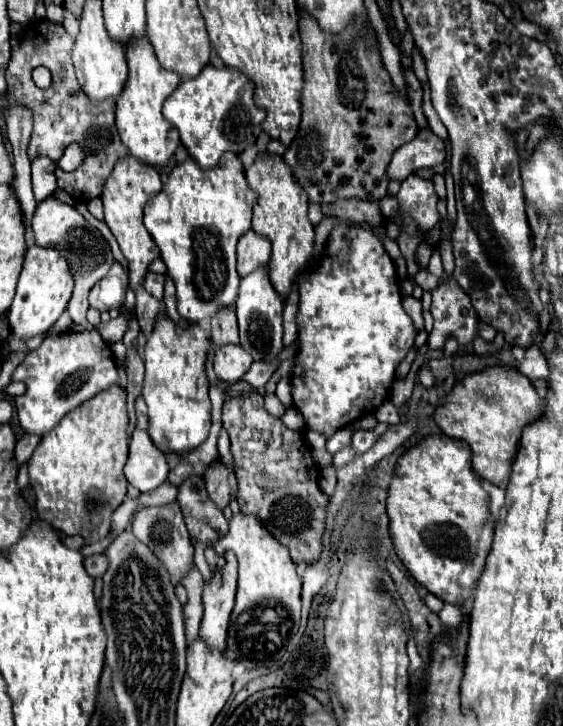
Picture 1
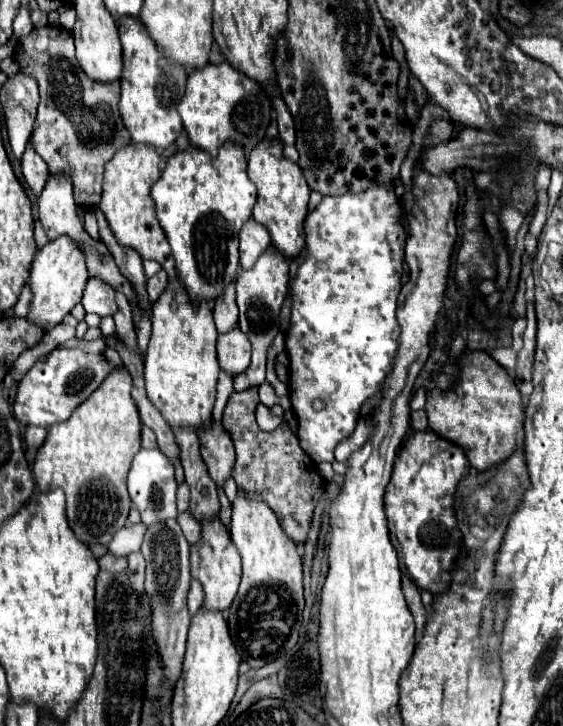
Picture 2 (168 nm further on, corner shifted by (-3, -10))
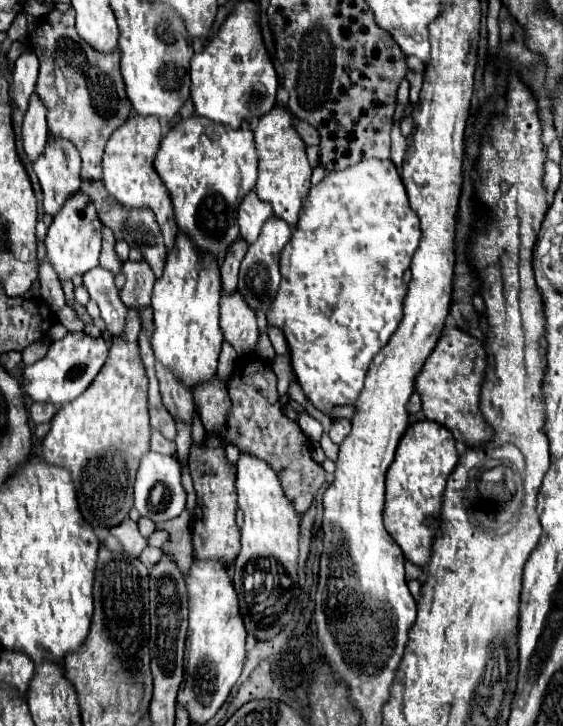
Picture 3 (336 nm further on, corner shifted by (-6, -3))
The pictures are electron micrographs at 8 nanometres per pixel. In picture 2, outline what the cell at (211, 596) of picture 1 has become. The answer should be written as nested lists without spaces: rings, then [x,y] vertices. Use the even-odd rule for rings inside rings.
[[[219,518],[207,520],[201,530],[201,540],[191,546],[191,574],[203,584],[205,590],[205,606],[209,610],[225,610],[237,594],[237,586],[241,580],[241,556],[231,544],[229,530],[223,526]]]

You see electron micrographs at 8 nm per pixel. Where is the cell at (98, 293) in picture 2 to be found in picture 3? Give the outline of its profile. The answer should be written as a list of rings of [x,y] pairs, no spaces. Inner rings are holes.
[[[98,265],[84,275],[84,287],[90,293],[90,299],[100,307],[100,317],[104,319],[108,333],[122,335],[128,307],[120,301],[118,289],[114,285],[114,275]]]

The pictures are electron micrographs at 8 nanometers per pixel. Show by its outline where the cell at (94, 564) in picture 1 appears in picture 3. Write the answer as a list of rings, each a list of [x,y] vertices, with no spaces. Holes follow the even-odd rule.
[[[124,519],[122,525],[110,529],[110,533],[122,543],[124,553],[130,555],[130,557],[138,557],[142,553],[142,549],[148,545],[146,539],[140,535],[138,525],[134,521],[130,521],[130,519]]]

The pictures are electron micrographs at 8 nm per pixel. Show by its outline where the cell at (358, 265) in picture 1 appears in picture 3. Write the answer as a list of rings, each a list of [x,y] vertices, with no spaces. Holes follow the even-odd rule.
[[[378,159],[360,161],[358,165],[348,167],[344,171],[326,173],[326,177],[316,187],[310,187],[310,193],[308,193],[306,201],[302,203],[302,213],[298,217],[298,225],[292,231],[292,239],[280,255],[282,283],[280,283],[280,289],[278,289],[278,297],[274,297],[274,305],[270,305],[270,313],[266,317],[268,317],[268,323],[272,323],[272,325],[276,325],[284,331],[284,337],[286,337],[288,349],[290,349],[290,357],[292,357],[292,371],[294,371],[306,399],[316,409],[320,409],[322,413],[330,415],[332,407],[336,407],[336,405],[354,405],[356,403],[356,399],[358,399],[358,395],[364,387],[364,379],[366,379],[370,361],[388,343],[390,335],[398,329],[398,325],[402,321],[402,299],[406,295],[406,283],[404,283],[402,275],[408,269],[414,251],[418,249],[418,241],[420,241],[418,217],[408,205],[406,189],[402,185],[402,179],[400,179],[400,175],[398,175],[392,161],[378,161]]]

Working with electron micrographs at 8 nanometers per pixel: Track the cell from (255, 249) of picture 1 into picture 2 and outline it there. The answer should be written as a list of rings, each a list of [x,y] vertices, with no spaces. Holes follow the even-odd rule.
[[[247,220],[239,232],[239,252],[241,252],[241,268],[249,270],[257,258],[271,246],[271,238],[261,224],[255,220]]]

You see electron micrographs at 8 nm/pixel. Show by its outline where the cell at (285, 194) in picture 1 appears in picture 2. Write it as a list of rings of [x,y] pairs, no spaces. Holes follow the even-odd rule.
[[[279,138],[261,140],[249,154],[249,178],[257,186],[257,202],[253,208],[253,218],[263,224],[273,240],[273,246],[287,258],[301,252],[305,244],[303,220],[307,214],[309,186],[301,168],[287,160],[283,154],[283,142]]]

